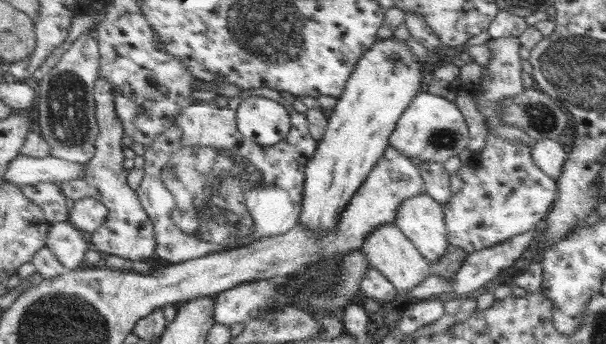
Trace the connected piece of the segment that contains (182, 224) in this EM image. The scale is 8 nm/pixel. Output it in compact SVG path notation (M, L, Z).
M255 89L253 93L244 92L235 97L219 96L186 107L174 124L158 137L154 147L146 150L146 163L143 165L145 176L137 190L156 227L157 257L166 259L171 264L183 263L219 252L222 248L247 246L265 237L285 235L302 221L306 171L311 159L318 152L319 141L311 133L307 114L296 111L293 103L287 100L285 105L292 115L290 136L272 146L249 140L238 127L238 111L246 99L255 95L273 99L273 91Z

